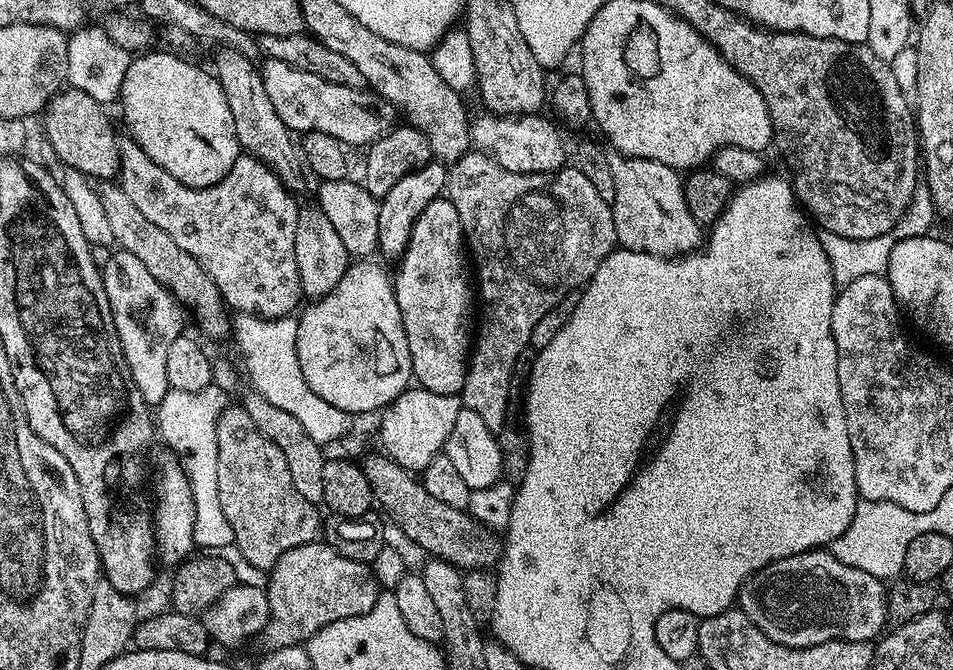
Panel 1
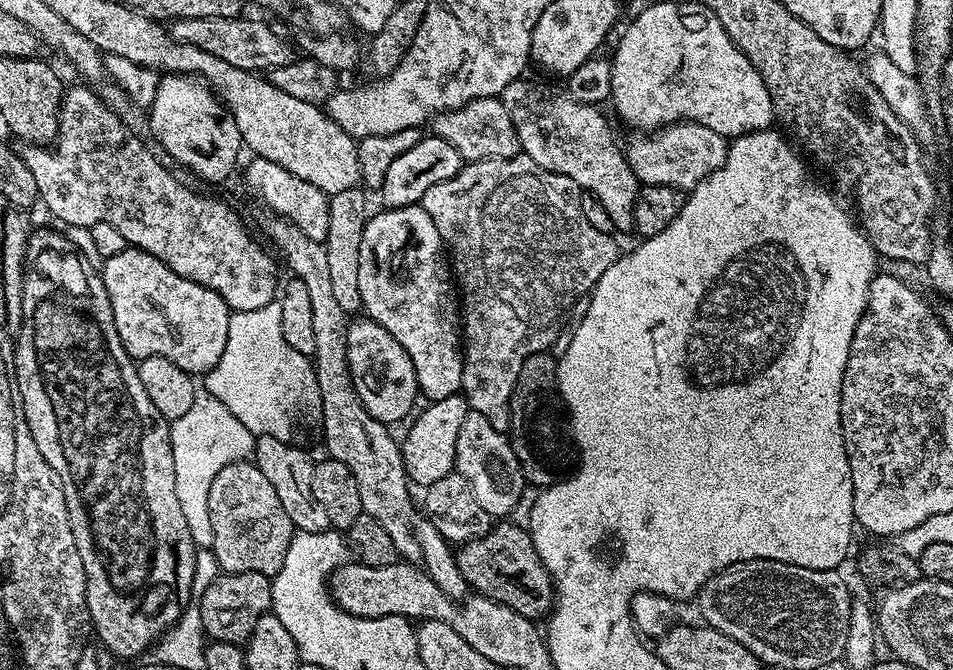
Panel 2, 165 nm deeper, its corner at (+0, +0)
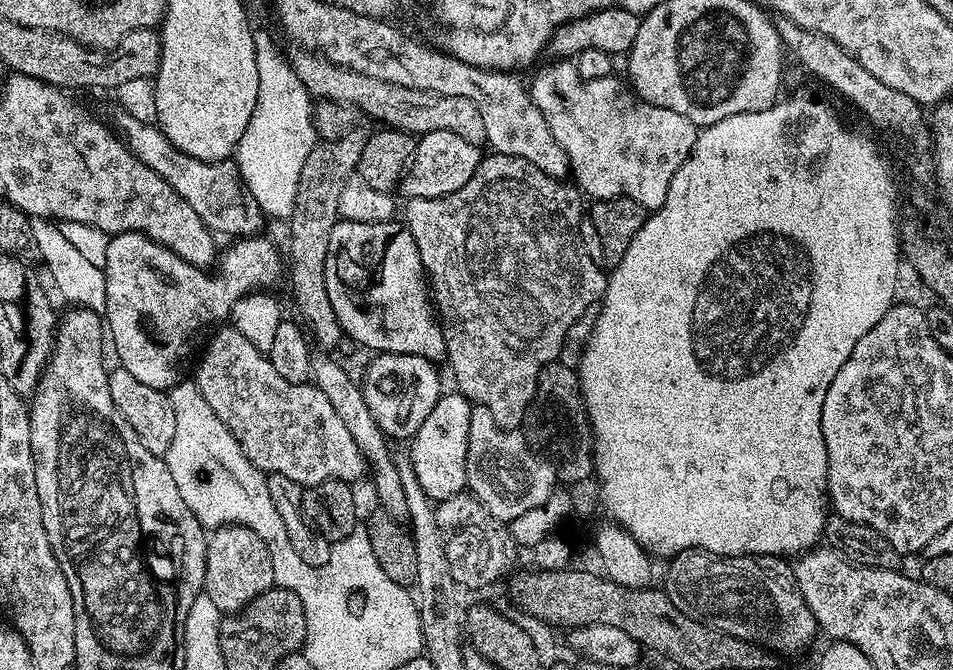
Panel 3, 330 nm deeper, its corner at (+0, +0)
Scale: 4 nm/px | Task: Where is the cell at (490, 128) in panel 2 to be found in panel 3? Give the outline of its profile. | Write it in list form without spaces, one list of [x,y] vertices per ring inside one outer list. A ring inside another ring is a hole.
[[[296,50],[296,53],[291,53],[290,59],[292,69],[296,71],[298,78],[302,78],[302,86],[306,86],[308,95],[313,98],[350,103],[365,117],[373,116],[374,119],[381,120],[381,125],[401,128],[404,132],[423,134],[434,130],[450,130],[458,134],[458,138],[466,138],[466,142],[477,146],[486,141],[486,126],[482,124],[482,114],[478,114],[478,106],[474,106],[470,98],[439,96],[433,92],[387,84],[378,78],[370,78],[366,74],[358,74],[349,68],[331,64],[319,52],[311,50]]]

